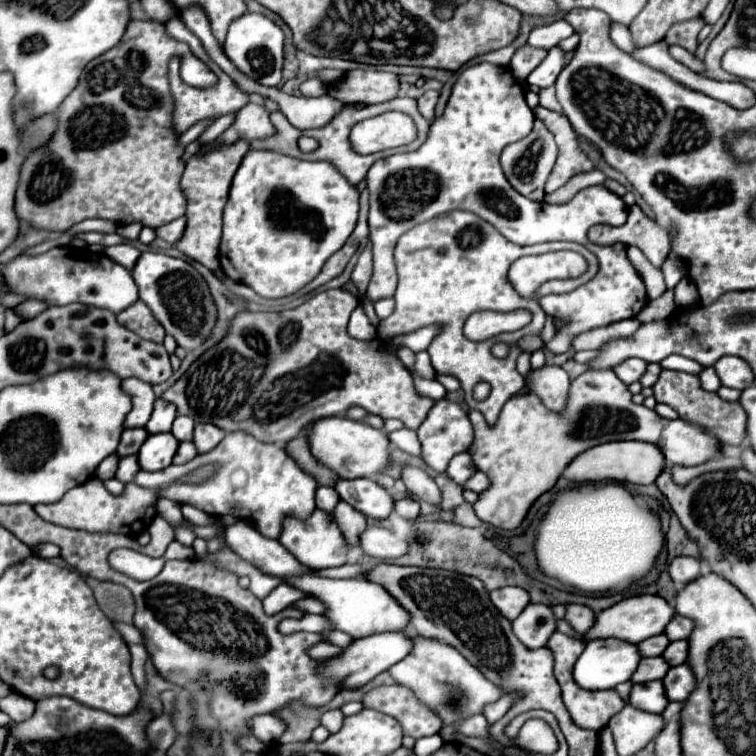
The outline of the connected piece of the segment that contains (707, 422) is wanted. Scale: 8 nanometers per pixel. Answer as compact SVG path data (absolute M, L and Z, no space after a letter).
M661 370L659 380L653 386L653 396L657 402L669 404L673 410L677 410L679 418L683 418L685 422L703 426L705 430L713 432L717 436L717 440L723 444L737 446L745 440L745 422L747 422L745 410L737 402L727 402L727 400L719 398L715 392L703 390L701 382L695 374L677 372L677 370Z

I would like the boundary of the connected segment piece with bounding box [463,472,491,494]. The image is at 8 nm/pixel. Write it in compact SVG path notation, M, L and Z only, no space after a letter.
M477 472L477 474L475 474L475 476L473 476L473 478L471 478L463 488L467 488L467 490L475 490L475 492L479 494L479 492L487 490L487 488L489 488L489 484L491 484L491 482L489 482L489 478L487 478L483 472Z

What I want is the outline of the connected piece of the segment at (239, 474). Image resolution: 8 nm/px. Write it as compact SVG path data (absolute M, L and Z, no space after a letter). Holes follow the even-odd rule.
M227 434L211 452L197 454L193 442L181 442L179 450L173 458L173 464L159 472L139 470L135 482L145 488L161 490L163 498L175 500L179 504L191 504L211 516L233 514L233 516L249 516L257 530L267 538L279 538L283 518L307 518L315 508L315 490L317 482L311 474L305 474L297 462L285 452L283 446L257 442L249 438L249 434ZM217 462L219 470L203 484L181 484L177 478L193 472L195 468ZM181 464L181 466L177 466Z

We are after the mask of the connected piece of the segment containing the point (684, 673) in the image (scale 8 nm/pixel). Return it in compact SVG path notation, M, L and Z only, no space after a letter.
M681 664L681 666L673 666L669 670L669 674L663 678L665 690L669 700L679 700L685 702L689 698L689 694L695 690L695 678L693 678L693 670L689 664Z

